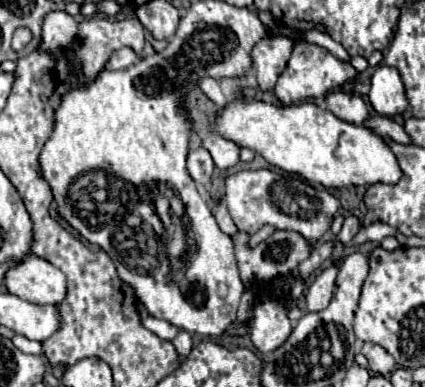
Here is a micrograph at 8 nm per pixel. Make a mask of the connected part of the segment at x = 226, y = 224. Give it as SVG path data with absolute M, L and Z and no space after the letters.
M219 202L219 206L217 206L217 210L213 212L213 216L215 216L221 232L225 232L225 234L229 234L229 236L233 236L233 234L237 232L237 226L233 224L233 220L231 220L231 216L229 216L229 212L227 212L227 206L225 206L223 202Z

